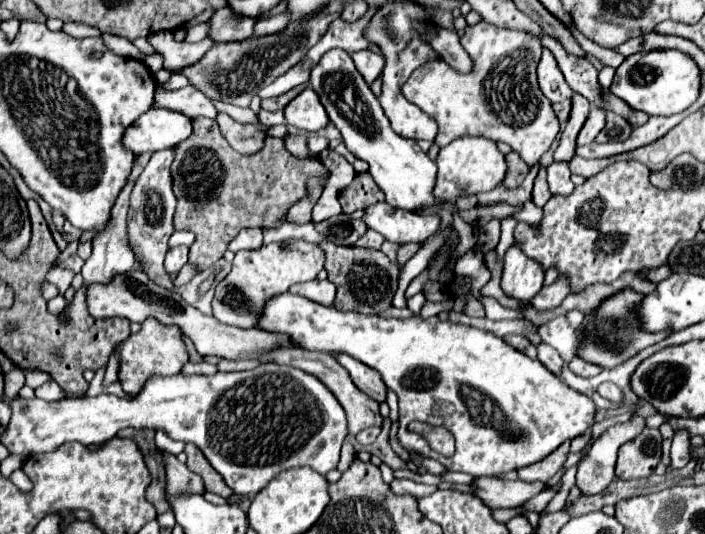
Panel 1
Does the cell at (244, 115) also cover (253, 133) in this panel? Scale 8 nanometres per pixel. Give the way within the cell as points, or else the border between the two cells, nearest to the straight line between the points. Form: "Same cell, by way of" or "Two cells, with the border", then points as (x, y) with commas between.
Two cells, with the border (220, 113), (228, 114), (230, 118), (233, 118), (234, 120), (241, 122), (242, 124), (261, 123)

